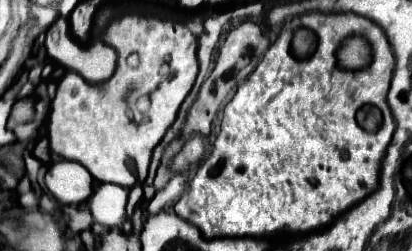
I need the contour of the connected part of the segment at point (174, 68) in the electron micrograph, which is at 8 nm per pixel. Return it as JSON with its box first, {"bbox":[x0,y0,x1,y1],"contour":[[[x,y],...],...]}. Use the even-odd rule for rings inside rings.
{"bbox":[49,16,199,188],"contour":[[[123,16],[105,30],[103,40],[117,52],[117,70],[113,78],[103,84],[87,84],[75,72],[65,74],[65,78],[59,82],[57,96],[51,102],[49,146],[51,152],[59,154],[61,158],[83,164],[97,182],[111,182],[123,188],[133,188],[135,184],[145,182],[151,152],[161,142],[167,128],[173,124],[181,102],[185,100],[195,82],[199,70],[195,56],[197,38],[189,32],[185,24],[175,24],[153,16]],[[131,52],[139,56],[137,68],[131,68],[127,64],[127,56]],[[133,84],[137,84],[137,92],[133,92],[133,96],[125,100],[125,92],[129,92]]]}

